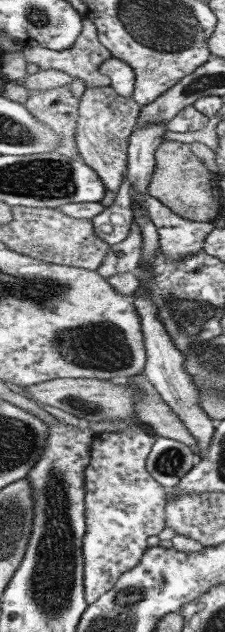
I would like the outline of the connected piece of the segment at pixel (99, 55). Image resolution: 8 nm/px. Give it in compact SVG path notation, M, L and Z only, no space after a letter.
M83 19L81 33L75 43L66 50L50 50L44 47L26 47L22 49L27 63L35 63L40 69L58 69L68 73L72 78L82 79L85 87L101 87L110 85L110 77L100 72L100 65L112 57L112 53L98 40L95 24Z

